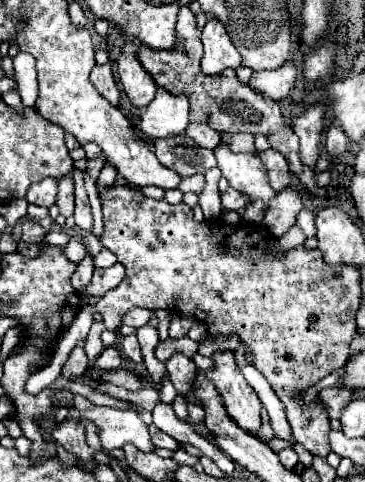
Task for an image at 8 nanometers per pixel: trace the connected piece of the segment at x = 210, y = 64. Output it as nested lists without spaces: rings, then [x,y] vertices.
[[[208,20],[202,28],[202,44],[204,44],[204,56],[202,56],[202,72],[204,74],[220,74],[226,68],[238,68],[242,58],[236,52],[226,28],[220,24],[220,20]]]

